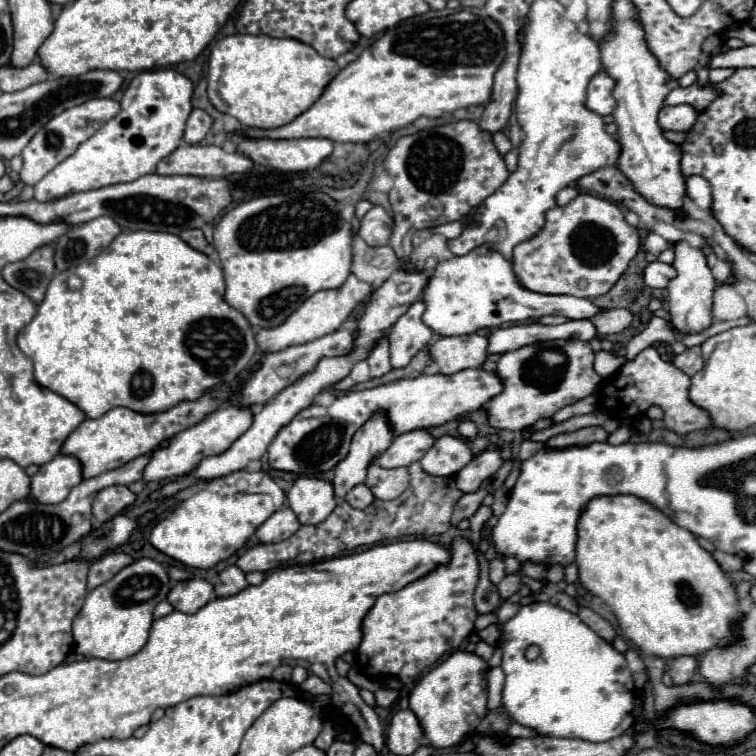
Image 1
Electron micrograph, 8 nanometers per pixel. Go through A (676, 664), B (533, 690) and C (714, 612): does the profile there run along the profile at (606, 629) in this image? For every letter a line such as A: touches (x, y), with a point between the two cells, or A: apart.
A: apart
B: touches (593, 630)
C: touches (616, 628)

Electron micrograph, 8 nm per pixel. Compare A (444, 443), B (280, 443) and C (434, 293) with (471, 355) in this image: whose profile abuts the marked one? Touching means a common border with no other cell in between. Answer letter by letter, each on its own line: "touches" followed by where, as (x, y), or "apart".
A: apart
B: touches (458, 371)
C: touches (460, 334)

